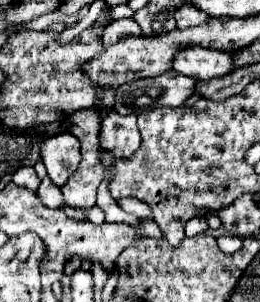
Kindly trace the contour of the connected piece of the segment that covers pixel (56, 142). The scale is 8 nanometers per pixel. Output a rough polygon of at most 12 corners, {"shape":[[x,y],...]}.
{"shape":[[70,132],[40,146],[52,182],[64,186],[80,162],[78,138]]}

